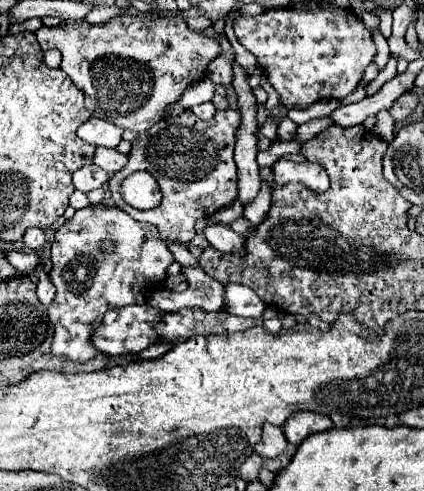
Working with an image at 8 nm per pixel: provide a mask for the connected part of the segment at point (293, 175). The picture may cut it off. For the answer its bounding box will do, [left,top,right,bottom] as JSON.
[272,159,330,193]

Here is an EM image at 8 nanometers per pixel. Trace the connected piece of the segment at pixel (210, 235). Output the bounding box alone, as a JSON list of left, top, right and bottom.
[204,225,244,253]

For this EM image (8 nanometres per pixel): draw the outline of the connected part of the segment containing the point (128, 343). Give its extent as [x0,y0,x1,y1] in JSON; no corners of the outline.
[92,305,160,355]

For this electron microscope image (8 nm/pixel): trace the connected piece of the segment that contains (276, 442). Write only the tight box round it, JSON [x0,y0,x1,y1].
[254,423,288,457]

